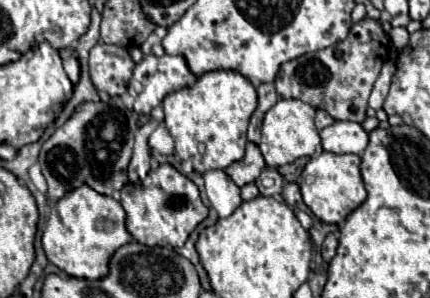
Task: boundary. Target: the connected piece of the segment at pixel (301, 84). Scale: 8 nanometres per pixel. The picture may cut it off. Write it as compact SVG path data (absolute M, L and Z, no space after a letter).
M363 18L359 24L353 24L343 42L285 62L275 78L275 90L283 98L297 98L313 108L321 108L335 120L363 122L369 94L383 64L383 54L389 54L389 36L381 30L379 22Z

